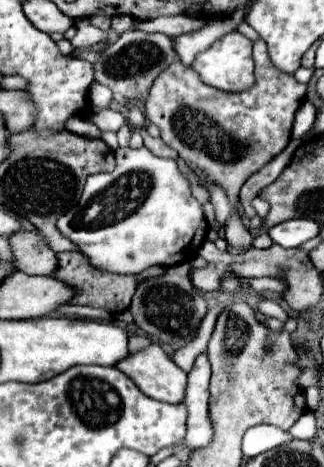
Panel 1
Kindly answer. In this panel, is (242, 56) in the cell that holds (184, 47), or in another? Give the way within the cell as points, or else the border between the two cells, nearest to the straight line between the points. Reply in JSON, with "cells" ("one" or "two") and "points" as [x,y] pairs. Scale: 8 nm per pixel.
{"cells":"two","points":[[191,66],[196,55],[205,51],[207,46],[214,43],[217,38],[237,30]]}

